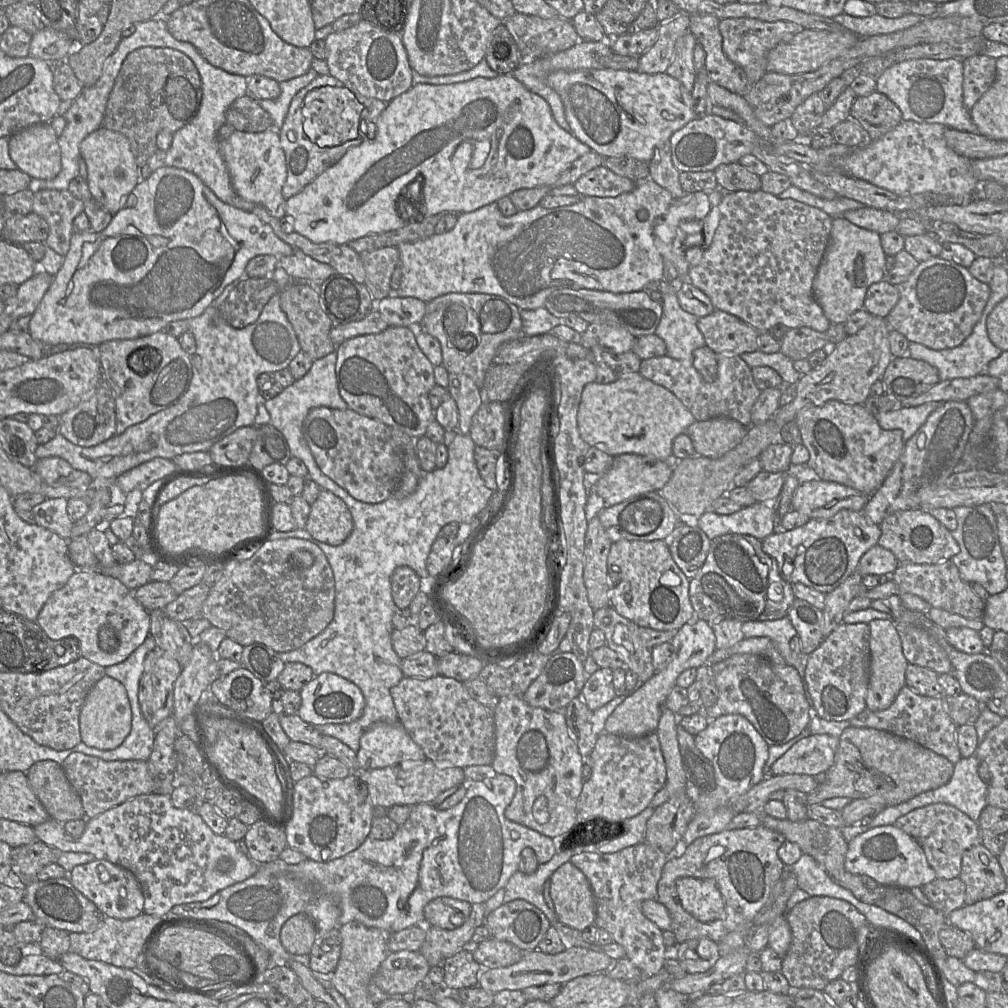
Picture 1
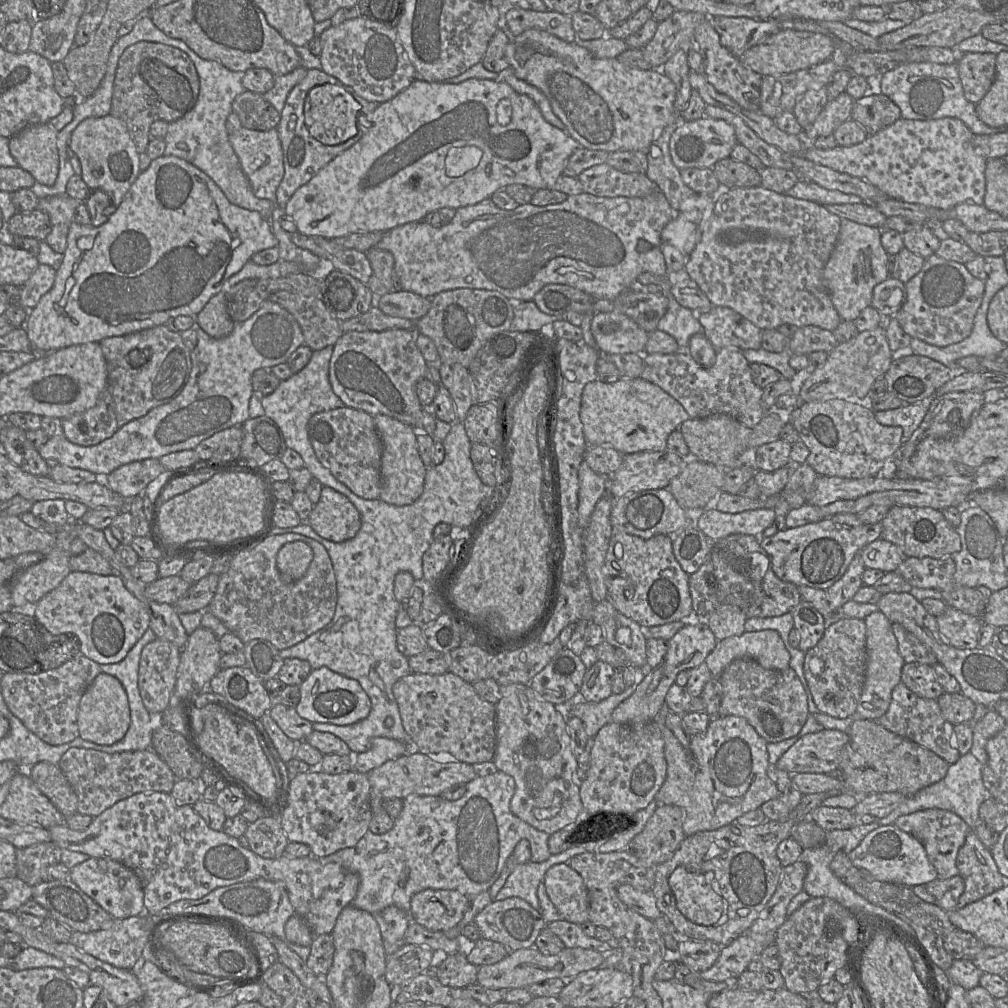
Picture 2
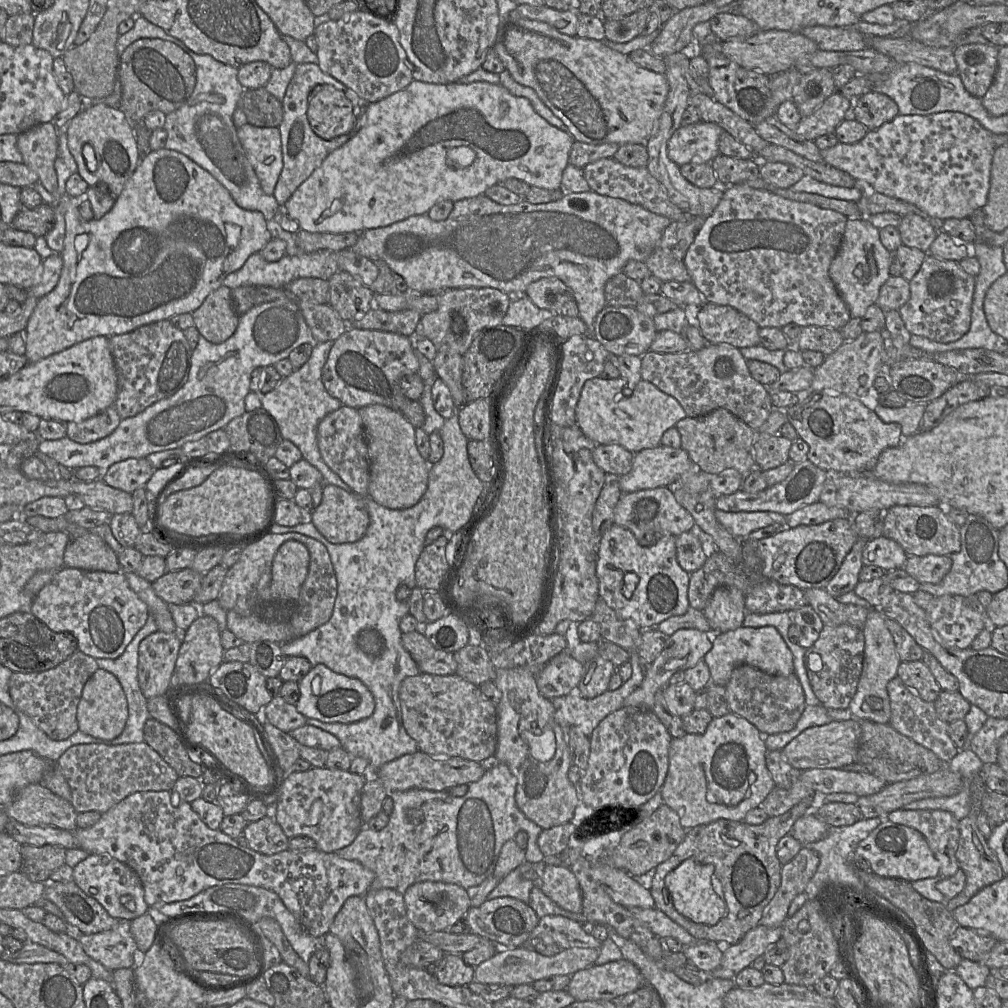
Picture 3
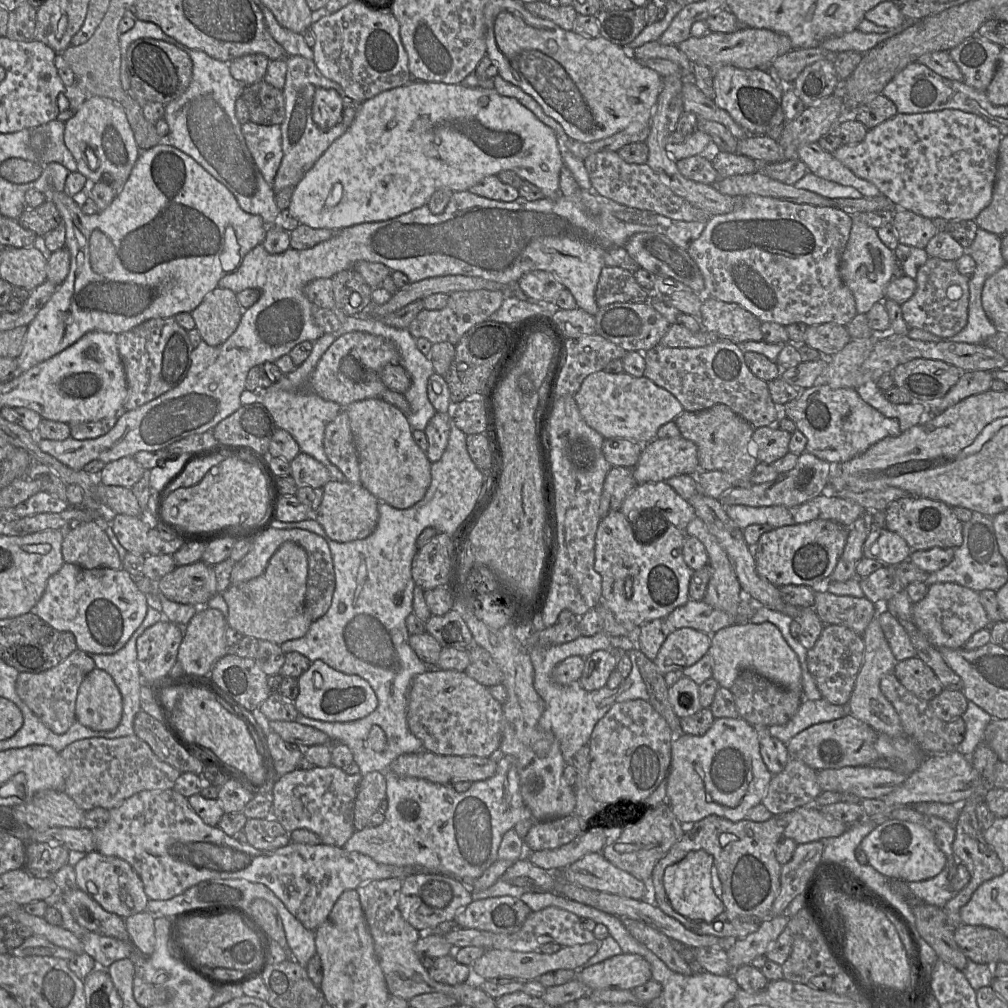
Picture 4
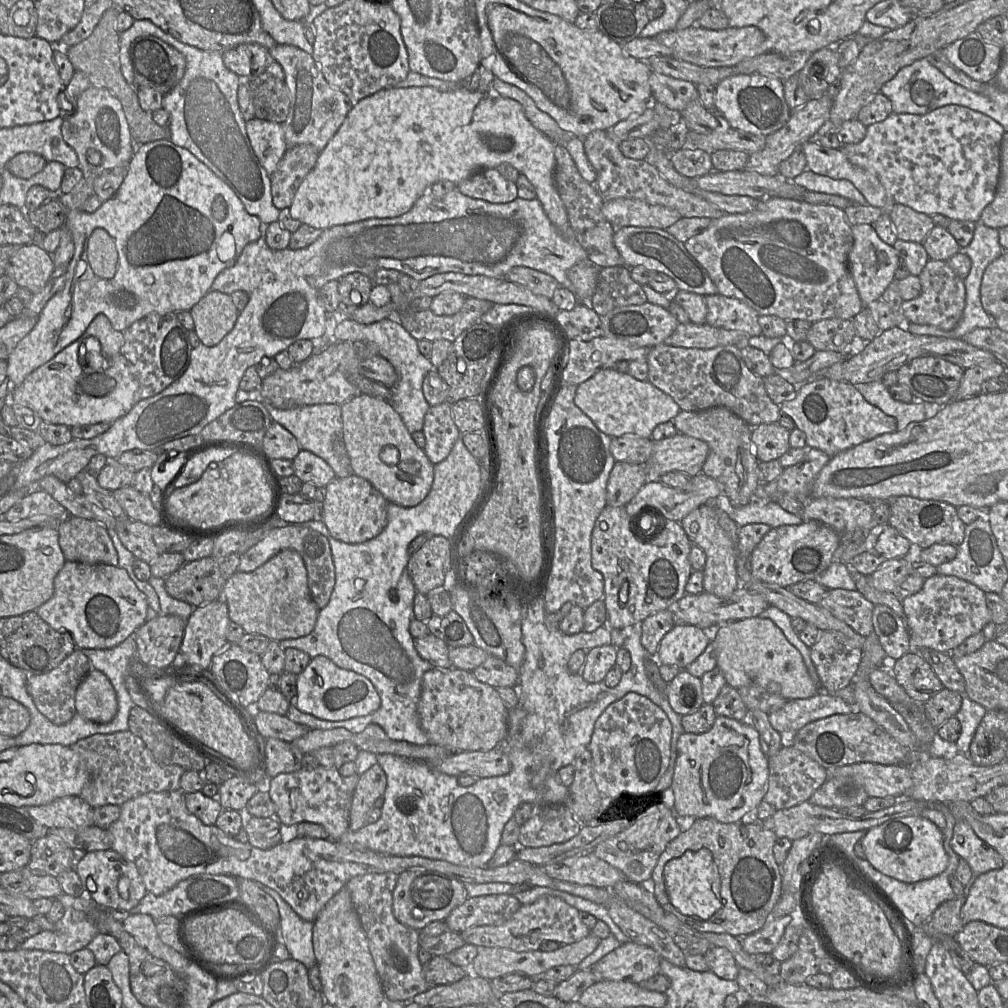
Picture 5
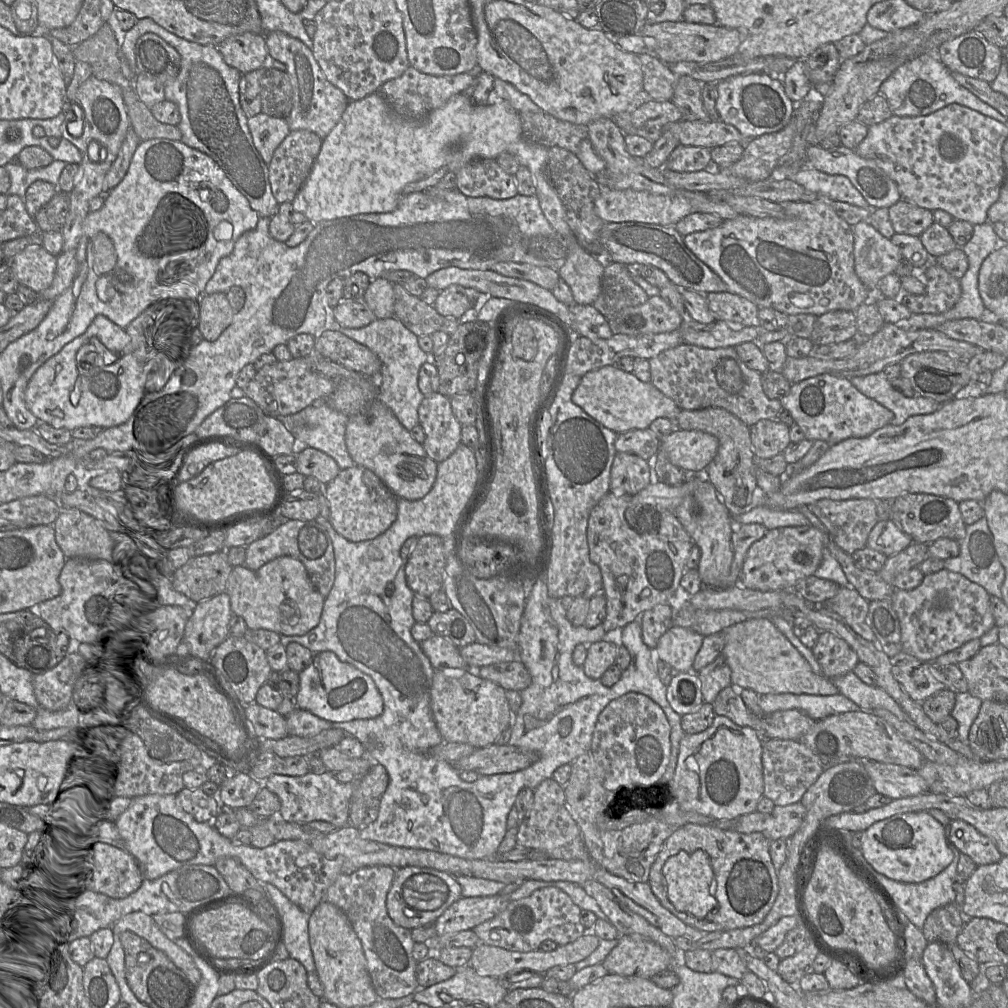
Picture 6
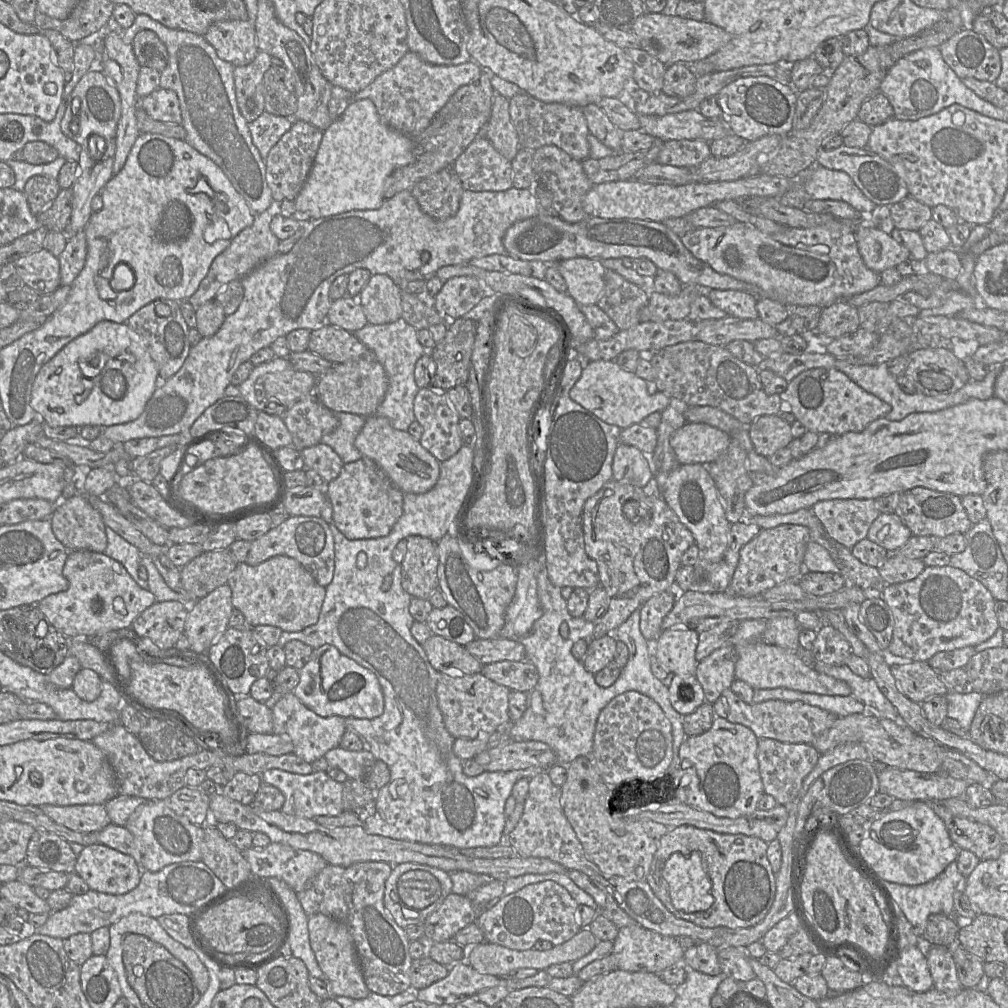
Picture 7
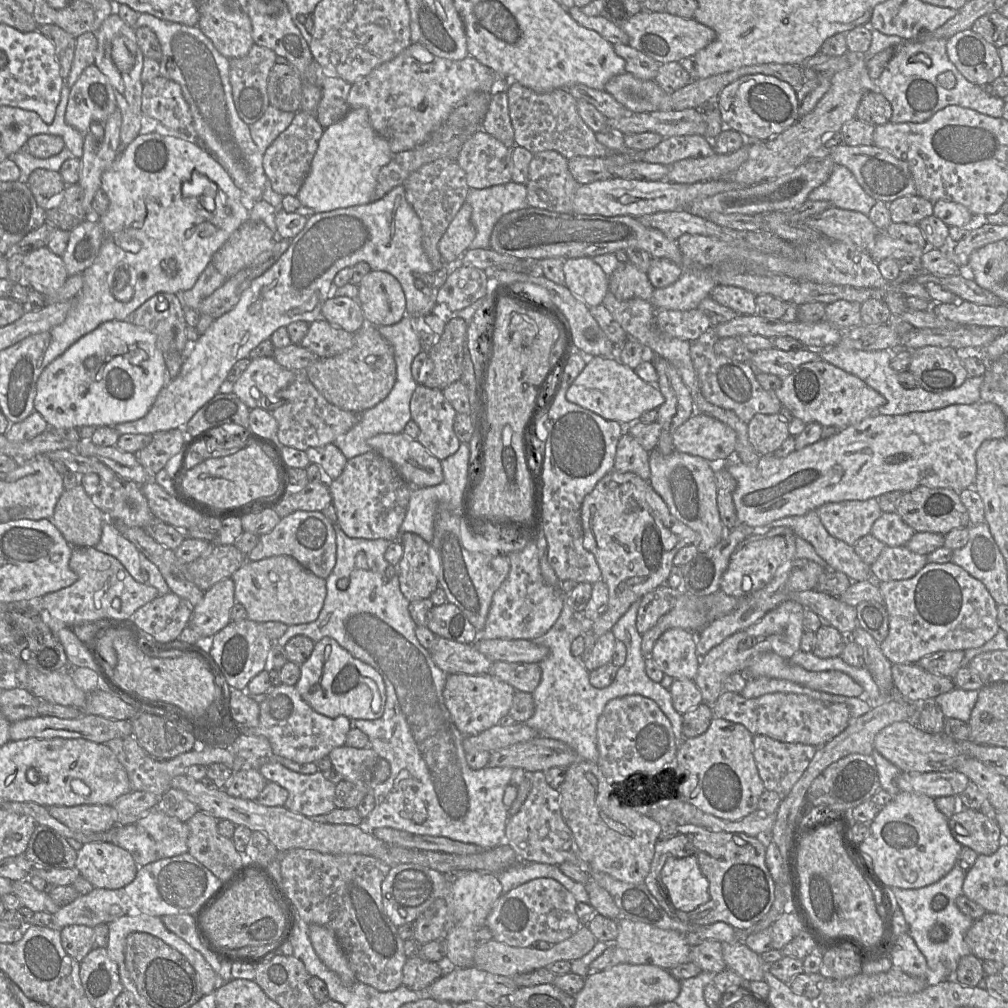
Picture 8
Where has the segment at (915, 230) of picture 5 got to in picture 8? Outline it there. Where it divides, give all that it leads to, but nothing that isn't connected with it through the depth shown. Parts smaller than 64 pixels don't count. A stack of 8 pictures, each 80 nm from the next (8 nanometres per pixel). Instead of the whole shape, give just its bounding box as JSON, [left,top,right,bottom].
[888,195,934,225]

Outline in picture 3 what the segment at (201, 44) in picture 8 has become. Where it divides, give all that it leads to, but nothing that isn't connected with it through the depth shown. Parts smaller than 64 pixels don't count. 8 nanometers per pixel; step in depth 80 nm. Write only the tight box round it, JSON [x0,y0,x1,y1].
[116,14,282,222]

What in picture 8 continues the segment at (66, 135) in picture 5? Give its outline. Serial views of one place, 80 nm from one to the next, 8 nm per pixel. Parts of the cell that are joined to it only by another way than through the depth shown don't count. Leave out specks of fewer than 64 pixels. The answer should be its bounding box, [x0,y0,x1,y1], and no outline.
[65,65,116,137]

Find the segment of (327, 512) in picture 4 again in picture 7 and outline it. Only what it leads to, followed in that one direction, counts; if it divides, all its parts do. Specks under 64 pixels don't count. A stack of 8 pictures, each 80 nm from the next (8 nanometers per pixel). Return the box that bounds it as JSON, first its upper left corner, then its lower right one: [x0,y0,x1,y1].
[324,457,404,540]

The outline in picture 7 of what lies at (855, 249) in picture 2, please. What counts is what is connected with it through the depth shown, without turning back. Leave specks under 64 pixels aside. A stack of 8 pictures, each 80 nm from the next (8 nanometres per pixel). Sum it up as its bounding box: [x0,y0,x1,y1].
[854,220,910,273]

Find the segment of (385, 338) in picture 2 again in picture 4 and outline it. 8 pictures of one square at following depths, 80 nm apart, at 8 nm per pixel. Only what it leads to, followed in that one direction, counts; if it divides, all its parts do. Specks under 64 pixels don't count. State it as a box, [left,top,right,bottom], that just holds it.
[309,332,400,407]

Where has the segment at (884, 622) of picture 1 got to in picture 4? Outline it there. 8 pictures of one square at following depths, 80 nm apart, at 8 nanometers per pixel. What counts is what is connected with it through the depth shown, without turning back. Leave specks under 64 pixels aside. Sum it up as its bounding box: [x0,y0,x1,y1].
[848,618,904,737]

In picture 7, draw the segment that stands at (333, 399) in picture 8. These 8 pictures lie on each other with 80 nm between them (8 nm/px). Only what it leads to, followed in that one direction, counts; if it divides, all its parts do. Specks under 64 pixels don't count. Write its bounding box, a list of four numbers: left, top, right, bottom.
[314,350,388,417]

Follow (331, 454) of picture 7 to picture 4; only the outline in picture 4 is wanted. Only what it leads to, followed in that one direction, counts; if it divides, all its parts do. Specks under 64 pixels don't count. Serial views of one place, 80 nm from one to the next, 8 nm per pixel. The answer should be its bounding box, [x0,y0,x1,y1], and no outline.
[291,452,331,488]

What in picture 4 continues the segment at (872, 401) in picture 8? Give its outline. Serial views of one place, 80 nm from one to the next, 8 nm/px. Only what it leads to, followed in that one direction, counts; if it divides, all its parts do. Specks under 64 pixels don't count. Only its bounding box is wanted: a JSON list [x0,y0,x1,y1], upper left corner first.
[783,383,902,466]

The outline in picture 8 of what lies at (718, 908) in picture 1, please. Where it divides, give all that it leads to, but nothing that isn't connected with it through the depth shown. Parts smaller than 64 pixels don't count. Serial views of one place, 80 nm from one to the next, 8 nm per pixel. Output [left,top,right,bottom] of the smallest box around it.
[661,856,709,912]

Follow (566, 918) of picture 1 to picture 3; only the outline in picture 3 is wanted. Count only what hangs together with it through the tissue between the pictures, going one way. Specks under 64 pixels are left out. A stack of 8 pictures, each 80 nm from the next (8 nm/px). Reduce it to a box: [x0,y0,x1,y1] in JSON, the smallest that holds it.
[539,864,582,913]

